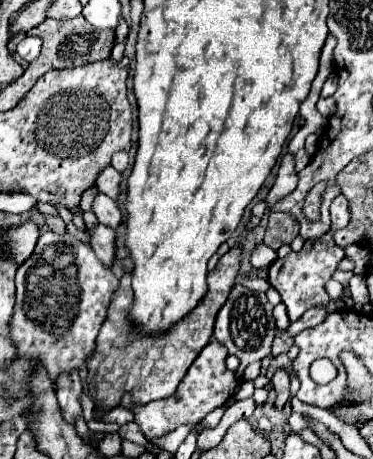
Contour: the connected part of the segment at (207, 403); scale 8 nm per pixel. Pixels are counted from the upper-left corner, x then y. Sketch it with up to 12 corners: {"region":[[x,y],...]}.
{"region":[[209,341],[173,397],[129,409],[147,439],[199,423],[237,387]]}

